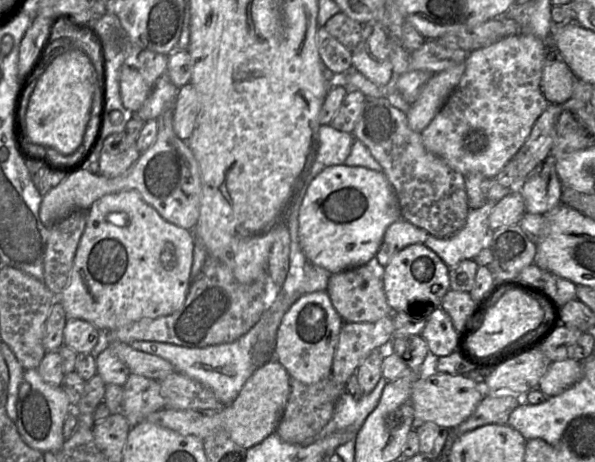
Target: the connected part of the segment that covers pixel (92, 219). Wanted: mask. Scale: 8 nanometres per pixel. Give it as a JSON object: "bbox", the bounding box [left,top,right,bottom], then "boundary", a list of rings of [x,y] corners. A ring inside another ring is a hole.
{"bbox":[57,190,195,333],"boundary":[[[125,190],[118,193],[107,194],[94,202],[87,211],[87,223],[76,251],[69,283],[60,296],[57,297],[57,300],[62,304],[67,319],[78,319],[90,322],[102,333],[105,331],[114,331],[142,319],[155,319],[173,314],[184,304],[191,284],[194,245],[195,237],[191,230],[181,228],[166,221],[155,208],[144,201],[137,191]]]}

